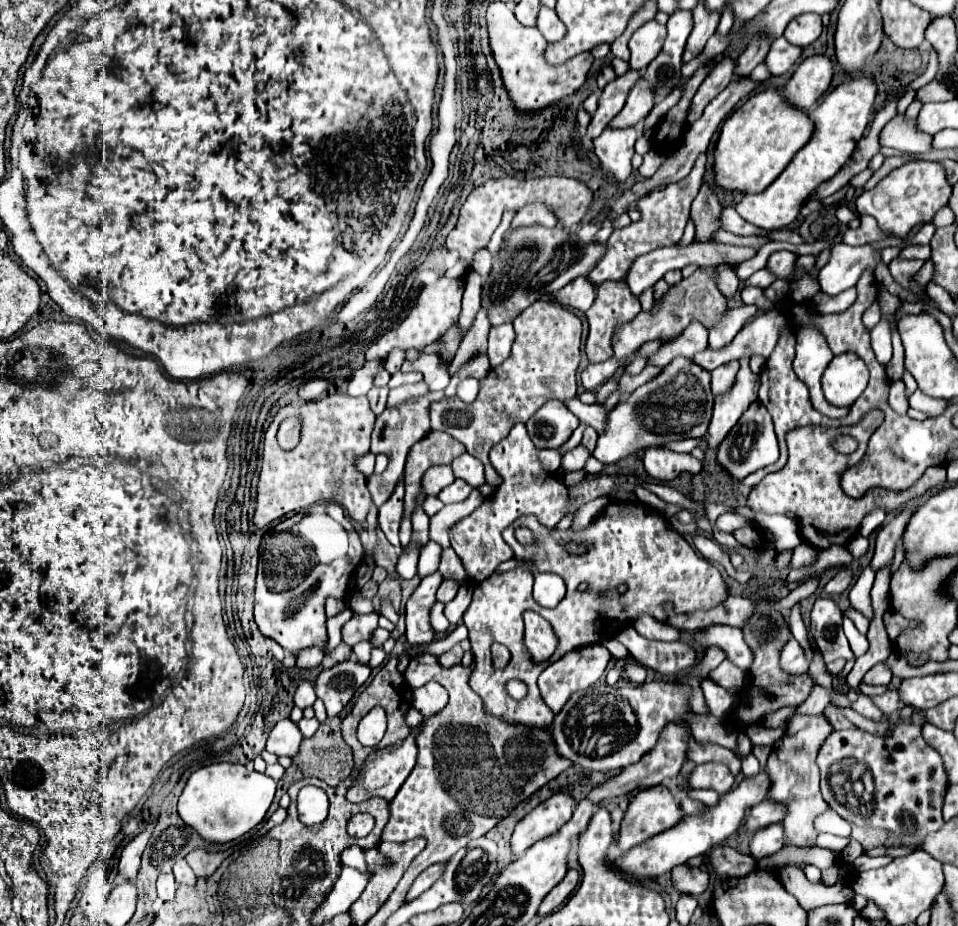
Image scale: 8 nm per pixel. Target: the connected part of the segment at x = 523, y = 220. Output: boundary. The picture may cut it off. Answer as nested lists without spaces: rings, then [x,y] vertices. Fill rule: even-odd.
[[[533,203],[523,207],[521,213],[517,213],[511,221],[511,231],[517,227],[529,227],[529,225],[541,225],[547,229],[553,229],[557,225],[555,215],[541,203]]]

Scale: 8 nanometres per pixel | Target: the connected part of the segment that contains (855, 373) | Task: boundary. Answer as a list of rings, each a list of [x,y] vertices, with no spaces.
[[[837,355],[827,365],[821,387],[825,399],[835,407],[851,407],[859,397],[859,391],[865,391],[869,381],[869,369],[865,361],[857,355]]]

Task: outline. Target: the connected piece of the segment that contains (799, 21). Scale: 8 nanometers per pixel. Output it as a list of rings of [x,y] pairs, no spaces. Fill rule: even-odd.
[[[803,13],[795,19],[789,21],[787,29],[785,29],[785,39],[791,43],[791,45],[797,45],[797,47],[807,47],[811,45],[819,35],[821,35],[821,15],[813,15],[813,13]]]

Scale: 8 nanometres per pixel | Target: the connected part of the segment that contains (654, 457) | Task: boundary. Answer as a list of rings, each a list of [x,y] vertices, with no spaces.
[[[659,447],[659,449],[645,449],[643,453],[643,465],[645,471],[661,481],[669,481],[675,479],[681,471],[693,471],[699,473],[703,469],[703,465],[689,453],[677,453],[671,451],[667,447]]]

